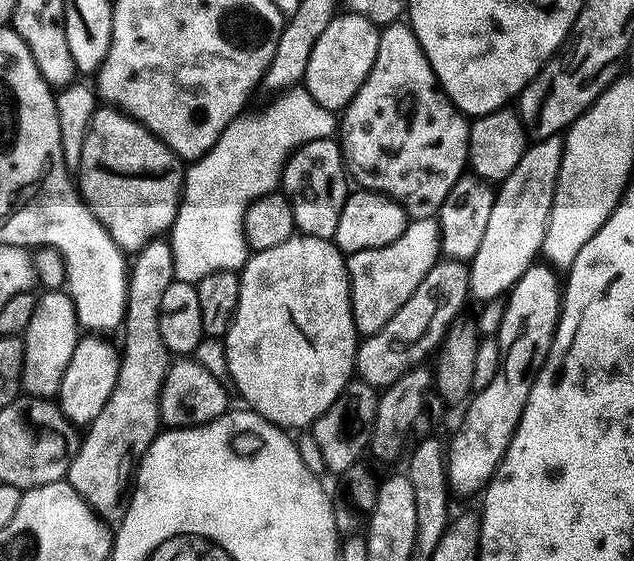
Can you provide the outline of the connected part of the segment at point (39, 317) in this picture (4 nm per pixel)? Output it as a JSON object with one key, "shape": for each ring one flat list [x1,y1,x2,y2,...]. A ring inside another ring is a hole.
{"shape":[[44,290,42,294,36,298,33,317,29,317,29,325,21,333,23,368,19,382,22,390,33,399,58,396,61,377,65,377,65,365,69,365,69,357,73,357,73,349,77,349,81,338,75,303,66,290]]}

